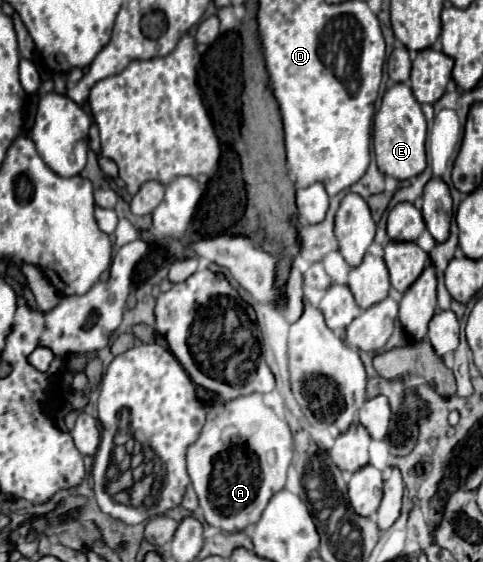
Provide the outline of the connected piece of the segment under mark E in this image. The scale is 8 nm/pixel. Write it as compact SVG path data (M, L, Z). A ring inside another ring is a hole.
M394 84L382 98L382 106L374 116L374 152L378 152L378 170L396 180L408 180L426 168L426 118L412 90L406 84Z

